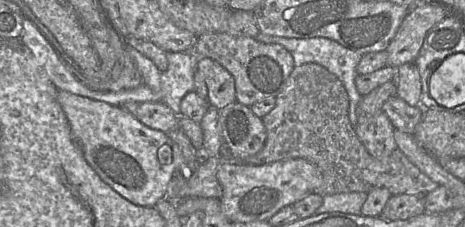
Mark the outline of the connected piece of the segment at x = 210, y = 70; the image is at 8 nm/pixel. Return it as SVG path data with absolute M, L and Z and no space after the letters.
M198 58L197 70L205 80L210 107L223 109L237 101L233 76L216 61Z

